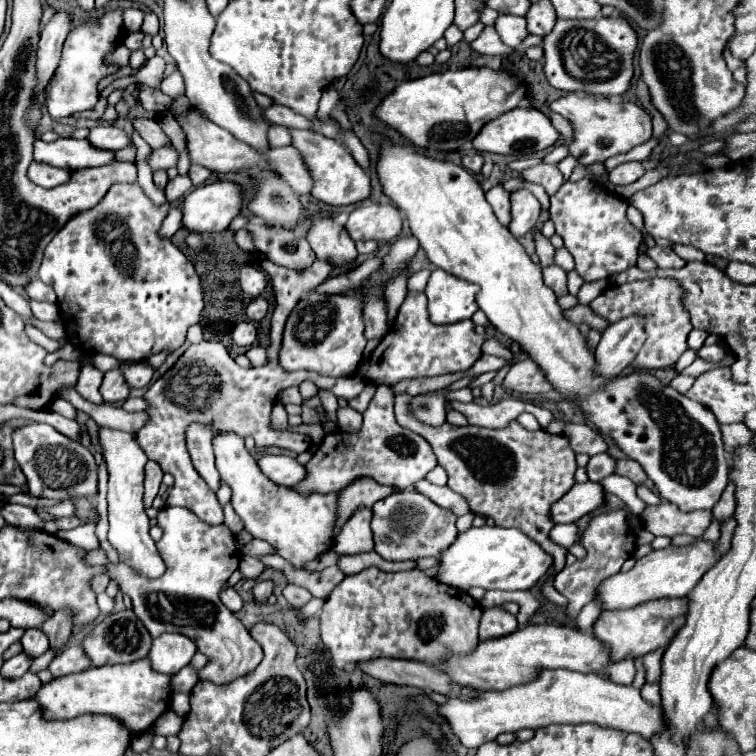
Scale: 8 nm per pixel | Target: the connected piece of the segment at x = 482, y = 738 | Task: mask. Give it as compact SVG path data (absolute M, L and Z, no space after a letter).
M544 670L530 684L520 684L516 688L508 688L502 692L480 692L480 698L470 700L470 702L450 698L448 704L440 706L440 714L450 720L452 732L468 748L478 748L484 742L496 740L496 736L502 732L518 732L522 728L536 730L536 728L544 728L548 724L592 722L598 726L608 726L608 728L624 730L624 732L636 732L636 734L642 734L646 740L650 740L652 734L656 734L662 726L660 706L650 706L648 702L644 702L640 696L640 690L636 690L634 686L622 686L622 684L616 684L616 682L596 676L596 674L582 674L582 672L572 672L572 670Z

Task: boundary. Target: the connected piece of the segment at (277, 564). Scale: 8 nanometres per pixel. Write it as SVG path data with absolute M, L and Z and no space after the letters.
M264 556L260 560L264 562L264 566L282 570L288 582L308 588L314 598L326 598L344 580L344 572L338 566L328 566L326 570L320 572L306 572L306 570L294 570L292 564L288 564L282 556Z

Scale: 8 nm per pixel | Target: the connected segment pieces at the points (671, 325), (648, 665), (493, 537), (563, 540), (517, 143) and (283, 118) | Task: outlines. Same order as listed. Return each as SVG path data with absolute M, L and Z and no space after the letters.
M652 278L652 280L642 280L642 282L632 282L632 284L622 284L622 286L608 286L596 300L592 300L590 308L594 314L602 316L608 320L608 324L614 324L616 320L646 312L646 340L644 346L640 348L636 360L630 364L634 370L658 370L658 368L668 368L674 366L674 362L680 358L680 354L688 348L686 338L692 330L688 310L682 304L684 298L684 288L676 280L670 278Z
M664 648L654 650L642 658L644 668L646 668L646 682L656 682L660 676L660 658L664 654Z
M484 524L480 528L472 526L470 530L458 534L456 542L440 554L440 574L436 580L464 592L472 586L508 592L530 590L546 576L552 564L552 556L548 556L540 544L536 544L530 536L524 536L520 530Z
M576 522L556 524L556 526L552 528L552 534L550 534L550 536L552 536L554 542L570 548L570 546L576 542L576 538L578 538L578 524L576 524Z
M524 106L524 108L514 108L500 118L488 122L480 134L474 138L474 148L480 152L492 152L492 154L514 154L514 156L528 156L540 150L546 150L556 144L560 138L560 132L552 126L550 118L540 112L534 106Z
M270 106L266 110L266 116L272 124L280 124L280 126L288 126L288 128L304 128L304 130L314 128L312 120L292 112L288 106Z

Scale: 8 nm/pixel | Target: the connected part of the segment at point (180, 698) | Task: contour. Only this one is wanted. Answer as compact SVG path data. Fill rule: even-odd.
M182 692L174 694L174 696L172 696L172 700L170 700L170 708L172 708L178 716L186 716L186 714L188 714L188 708L190 708L188 696L186 696L186 694L182 694Z

